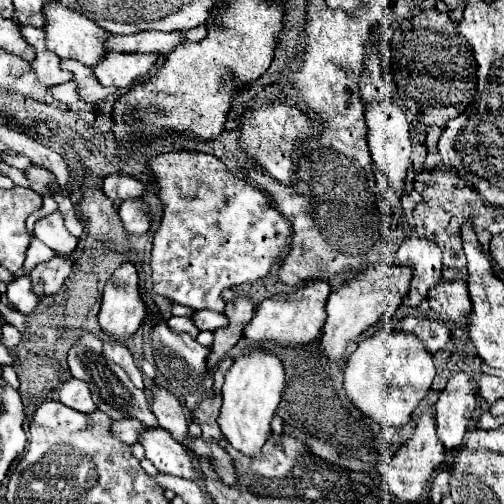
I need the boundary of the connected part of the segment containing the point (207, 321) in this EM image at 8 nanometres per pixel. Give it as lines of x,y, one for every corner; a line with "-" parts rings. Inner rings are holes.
196,310
192,316
192,322
200,330
218,330
218,328
228,326
228,318
224,314
216,314
216,312
208,312
208,310

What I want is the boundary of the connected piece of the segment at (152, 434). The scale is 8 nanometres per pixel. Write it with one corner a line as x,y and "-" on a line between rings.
144,428
138,440
144,450
146,458
156,466
158,472
174,474
186,480
194,480
198,474
194,472
194,464
188,458
186,448
172,438
170,432
164,428

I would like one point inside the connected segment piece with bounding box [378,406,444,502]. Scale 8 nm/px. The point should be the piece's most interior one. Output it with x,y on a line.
408,471

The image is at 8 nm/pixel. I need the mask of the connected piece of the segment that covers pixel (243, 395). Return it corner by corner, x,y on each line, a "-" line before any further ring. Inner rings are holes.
250,350
248,354
240,356
234,366
226,372
226,382
222,386
224,404
218,424
230,446
234,446
246,456
260,454
260,448
268,440
270,422
282,396
284,378
286,374
282,360
270,350

